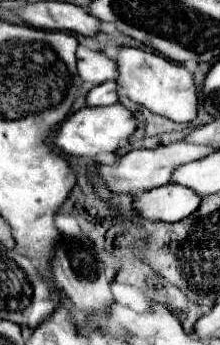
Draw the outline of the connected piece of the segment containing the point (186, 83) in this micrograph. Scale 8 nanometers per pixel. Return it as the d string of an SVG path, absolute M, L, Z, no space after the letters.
M121 47L119 53L121 53L119 55L121 85L127 91L131 101L175 123L191 123L197 117L195 79L183 65L173 63L153 51L143 51L143 49L133 49L133 47Z

